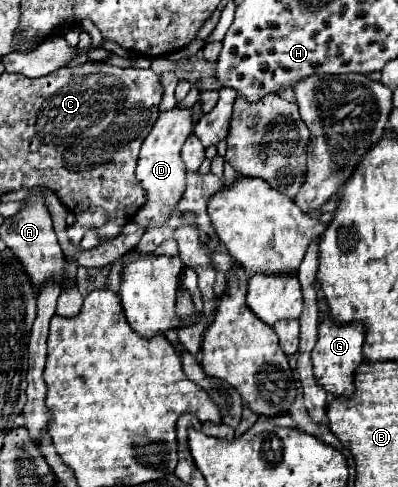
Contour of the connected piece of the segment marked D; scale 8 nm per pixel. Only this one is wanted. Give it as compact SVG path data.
M175 106L171 110L159 112L159 118L157 118L155 126L151 128L149 136L143 140L141 154L139 154L139 164L137 164L137 172L135 172L139 184L147 192L145 206L135 214L137 224L141 224L145 228L163 224L169 218L173 206L177 204L177 198L181 198L181 194L185 190L185 172L187 172L185 164L181 160L181 146L185 144L189 134L193 134L191 108Z

